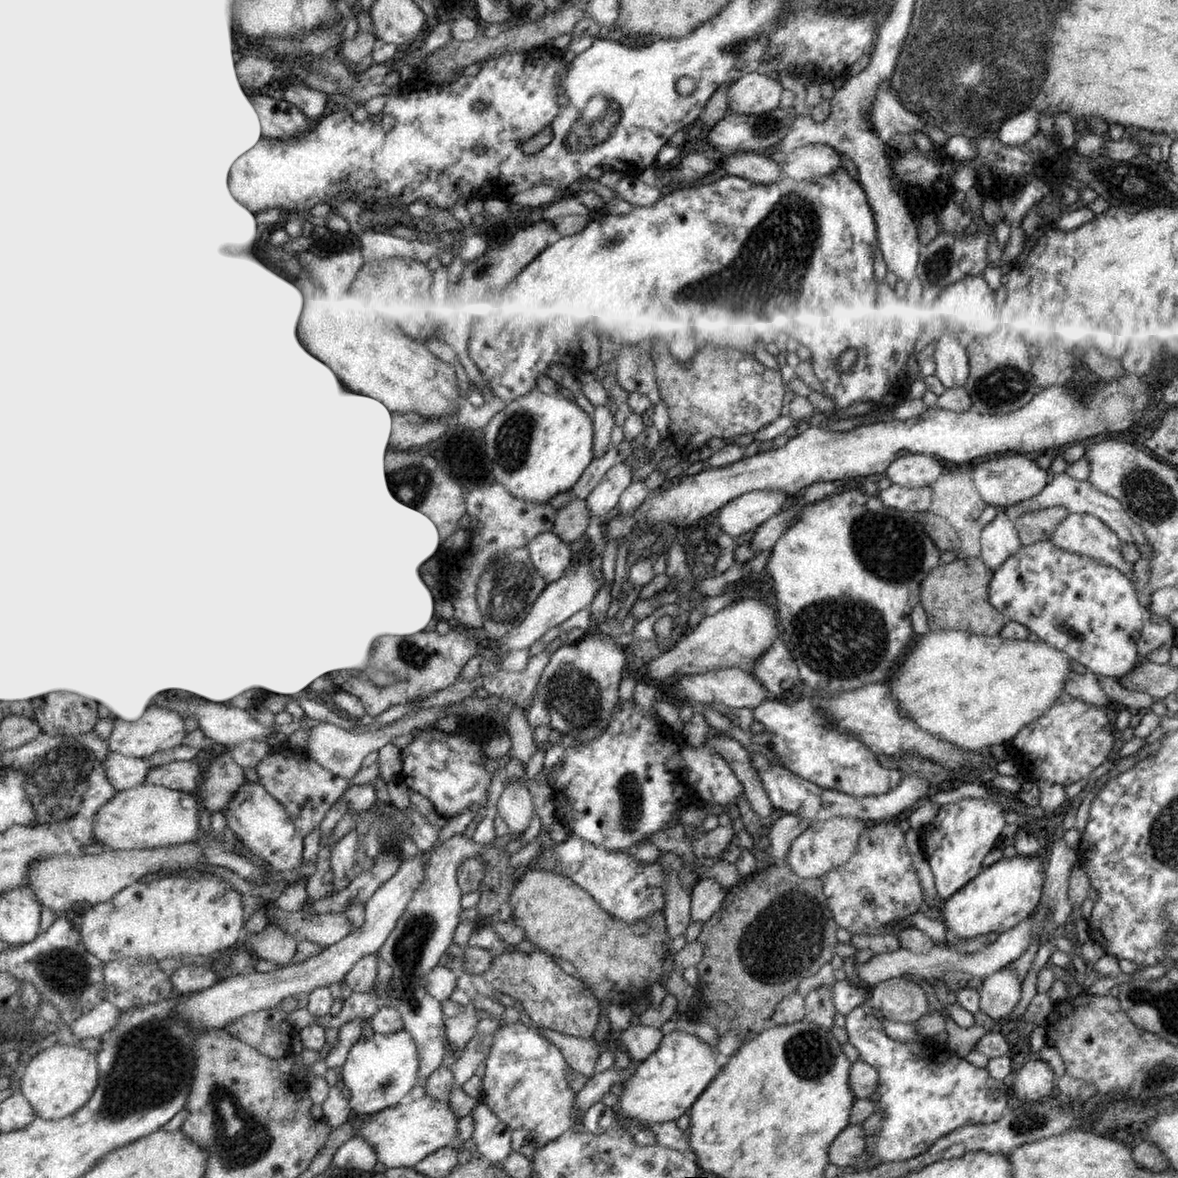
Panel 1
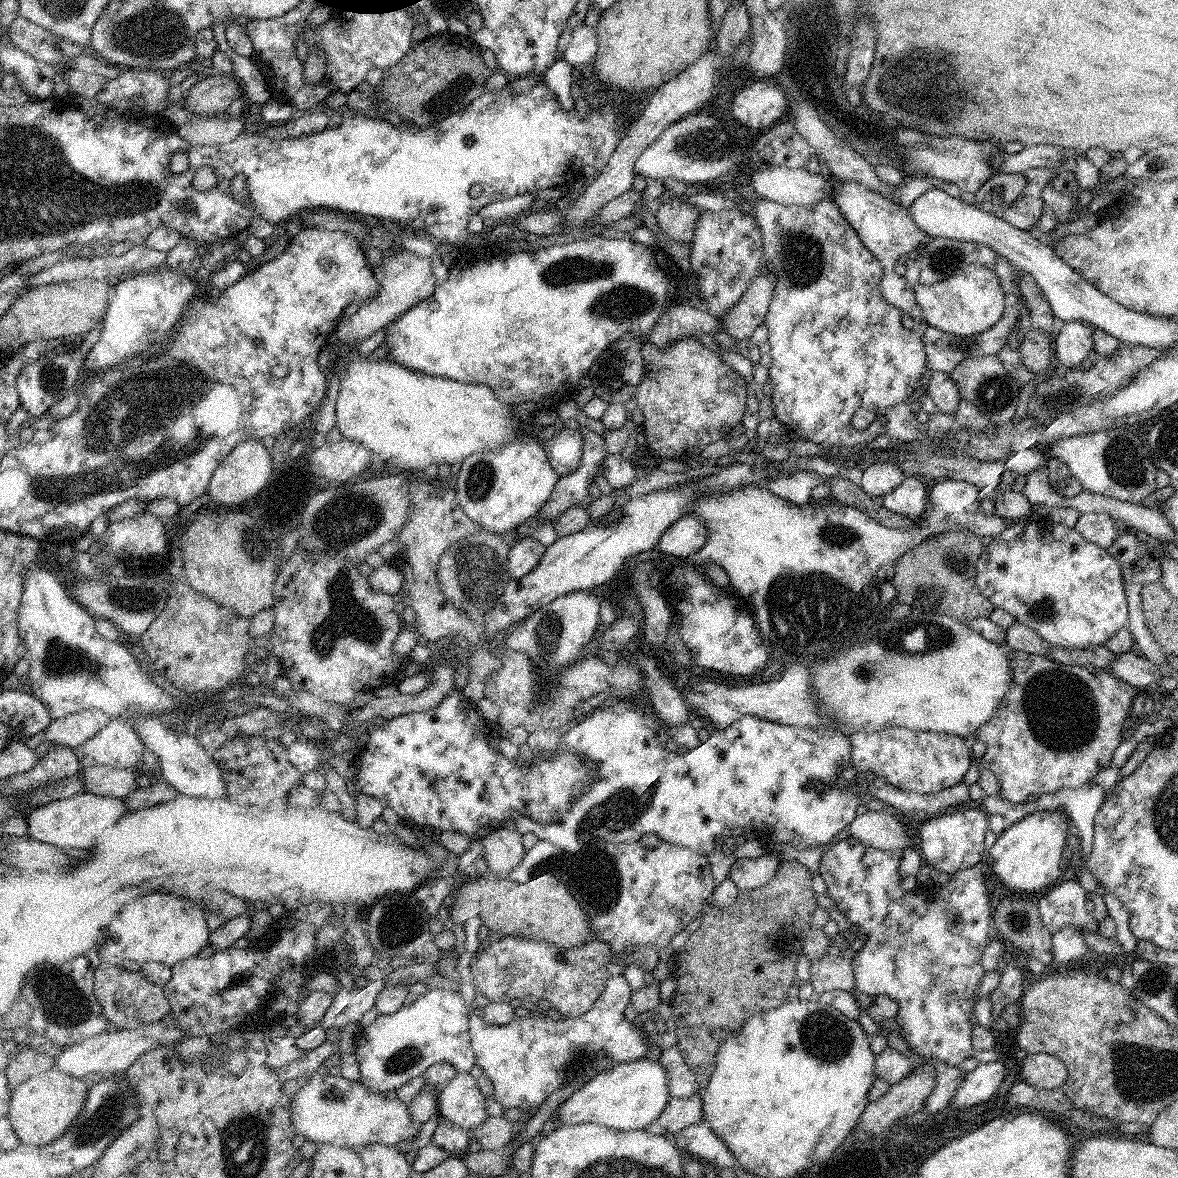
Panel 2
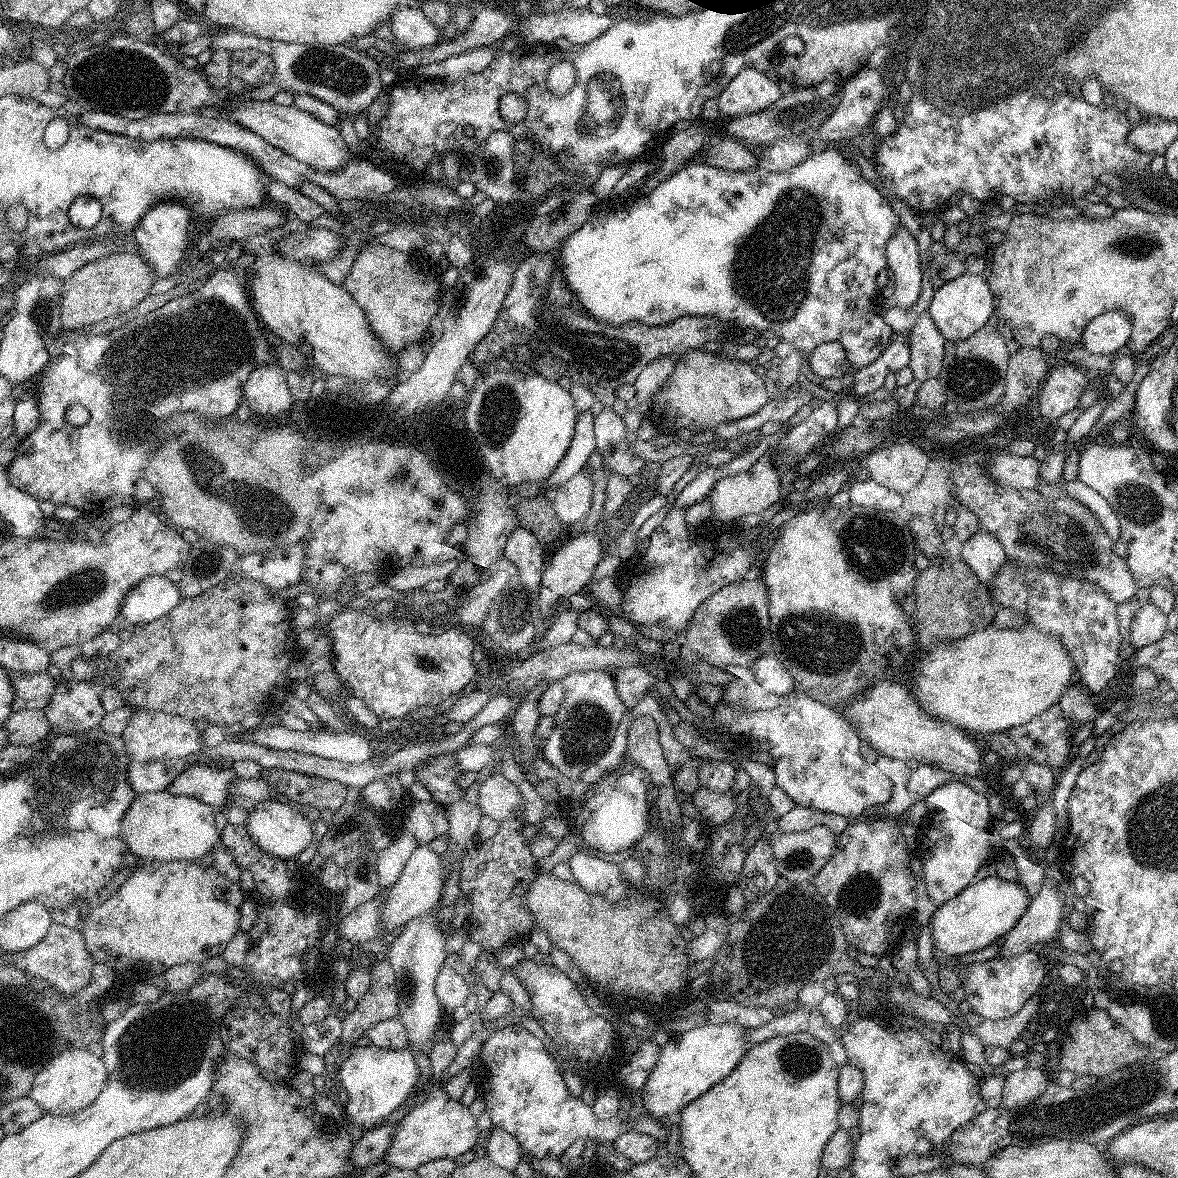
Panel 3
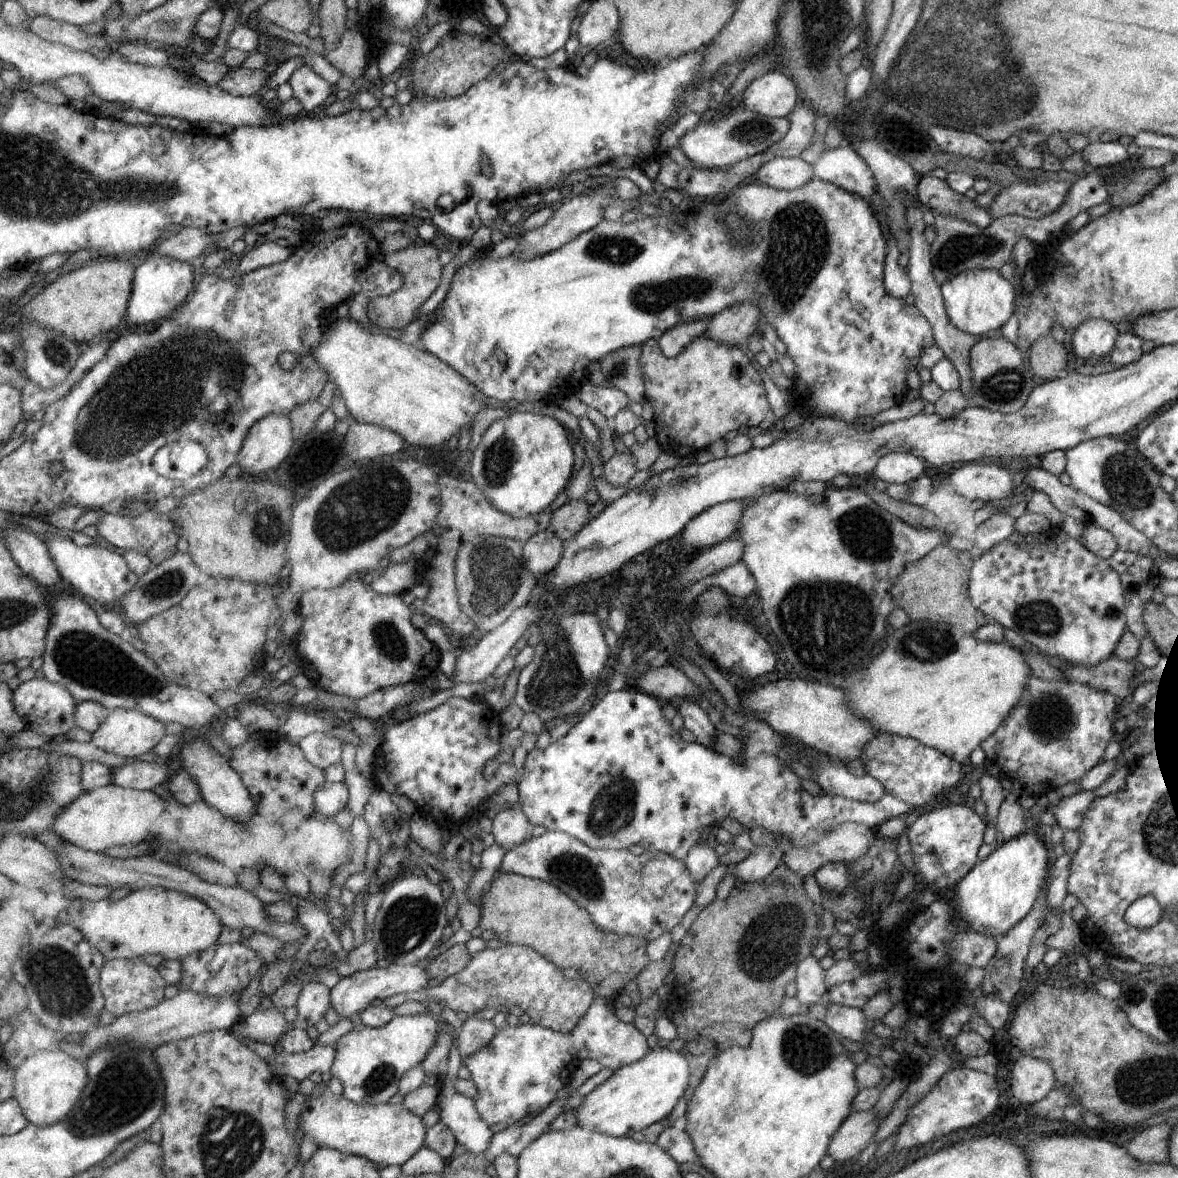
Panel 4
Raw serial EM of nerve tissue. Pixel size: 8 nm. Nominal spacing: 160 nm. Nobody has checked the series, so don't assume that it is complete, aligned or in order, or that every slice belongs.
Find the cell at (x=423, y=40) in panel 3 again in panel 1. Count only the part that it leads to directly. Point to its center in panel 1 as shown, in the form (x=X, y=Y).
(x=398, y=19)

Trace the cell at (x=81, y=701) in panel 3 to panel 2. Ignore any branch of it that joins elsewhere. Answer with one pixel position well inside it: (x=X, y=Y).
(x=24, y=712)

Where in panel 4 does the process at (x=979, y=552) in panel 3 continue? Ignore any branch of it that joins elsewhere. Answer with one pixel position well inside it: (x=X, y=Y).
(x=996, y=528)

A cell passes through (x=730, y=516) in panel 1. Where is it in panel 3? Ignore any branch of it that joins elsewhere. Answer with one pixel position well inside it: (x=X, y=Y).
(x=755, y=491)

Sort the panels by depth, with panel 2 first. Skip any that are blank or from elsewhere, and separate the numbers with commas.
2, 4, 1, 3

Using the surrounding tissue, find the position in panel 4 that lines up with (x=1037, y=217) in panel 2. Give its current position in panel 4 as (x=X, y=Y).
(x=1048, y=208)

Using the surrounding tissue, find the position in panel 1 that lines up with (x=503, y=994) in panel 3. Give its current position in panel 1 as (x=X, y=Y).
(x=503, y=989)

